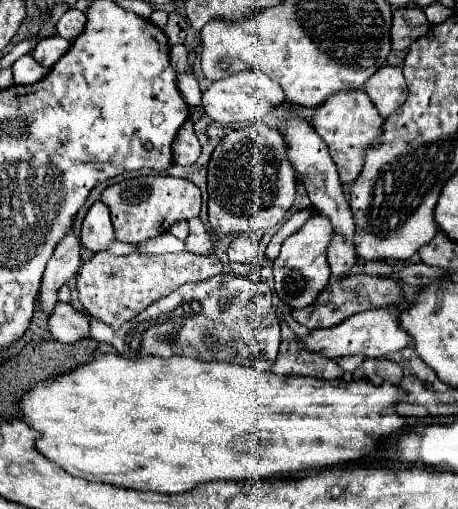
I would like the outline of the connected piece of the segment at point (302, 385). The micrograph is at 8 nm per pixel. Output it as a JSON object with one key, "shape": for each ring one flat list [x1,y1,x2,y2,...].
{"shape":[[104,353,104,355,94,355,92,361,74,367,68,373,60,373,48,381,38,381,30,391,26,391,18,405,20,419,34,431,40,433,40,437,34,441,34,447,40,455,46,459,58,463,62,469,68,473,74,473,78,477,84,477,88,481,98,481,98,483,108,483,116,487,126,487,126,489,138,489,138,491,158,491,158,493,184,493,192,489,198,483,204,481,216,481,216,479,260,479,260,477,272,477,278,473,294,473,294,471,306,471,306,469,324,469,332,467,338,463,354,461,364,457,368,451,376,449,380,441,386,441,394,431,398,431,404,425,404,417,400,417,394,409,394,405,402,399,404,391,396,385,372,385,368,381,320,381,314,377,304,377,304,375,294,375,294,377,284,377,284,375,274,375,272,371,258,371,256,367,242,367,242,365,232,365,224,361,200,361,192,357,156,357,156,355,146,355,138,359,128,359,118,353]]}

